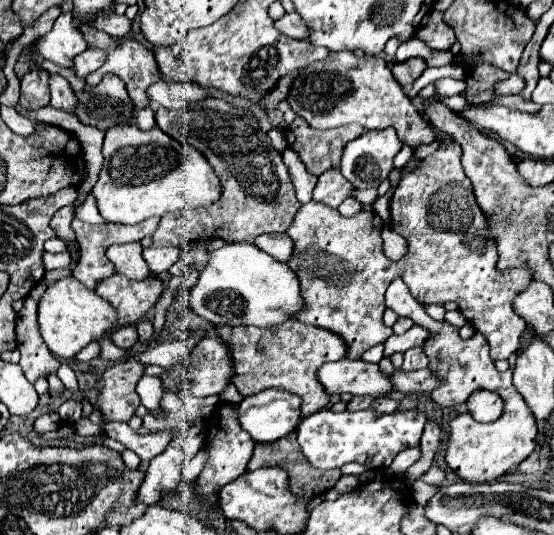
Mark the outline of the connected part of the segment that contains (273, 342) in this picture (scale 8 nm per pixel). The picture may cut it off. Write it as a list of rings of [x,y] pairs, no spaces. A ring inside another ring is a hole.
[[[299,320],[287,322],[279,328],[255,328],[255,326],[217,328],[217,334],[233,350],[237,374],[237,378],[233,378],[233,384],[243,396],[257,394],[267,388],[287,390],[291,394],[301,396],[303,416],[309,416],[329,404],[329,394],[323,392],[323,386],[317,382],[315,372],[325,362],[345,358],[345,344],[337,334],[317,326],[303,324]]]

